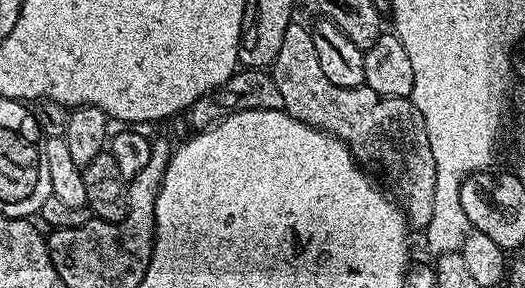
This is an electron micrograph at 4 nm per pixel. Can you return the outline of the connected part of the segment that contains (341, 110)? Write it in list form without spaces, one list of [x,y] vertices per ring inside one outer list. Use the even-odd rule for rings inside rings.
[[[294,22],[286,30],[286,38],[282,38],[278,58],[272,63],[270,71],[274,78],[274,86],[278,86],[278,91],[282,94],[283,111],[298,122],[306,122],[311,128],[321,128],[323,132],[338,137],[361,165],[380,164],[381,170],[384,171],[383,183],[390,189],[396,203],[403,208],[409,225],[413,229],[427,229],[434,214],[436,167],[434,153],[430,151],[430,138],[426,134],[426,122],[422,122],[422,114],[418,114],[418,106],[414,106],[412,99],[407,96],[379,96],[366,86],[358,88],[334,86],[334,82],[330,82],[326,74],[322,74],[318,53],[314,51],[311,31],[307,27],[303,28],[300,22]]]

